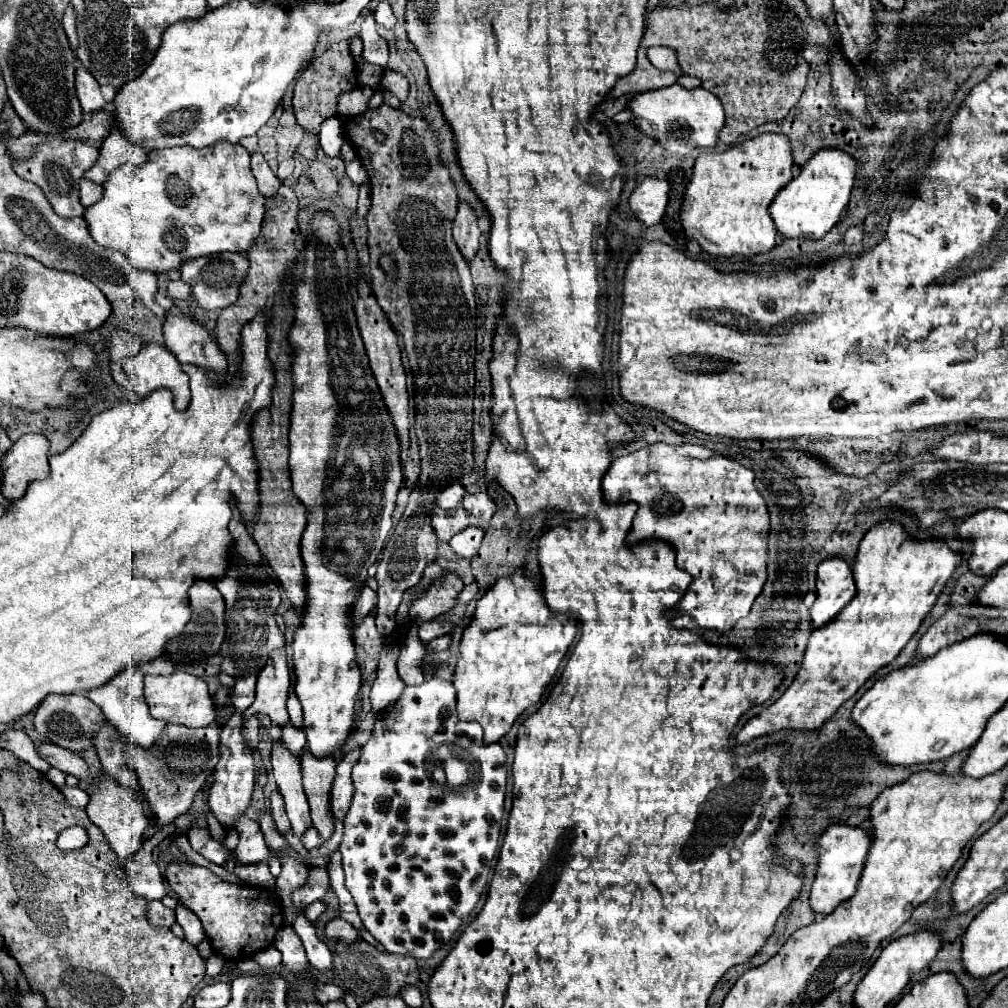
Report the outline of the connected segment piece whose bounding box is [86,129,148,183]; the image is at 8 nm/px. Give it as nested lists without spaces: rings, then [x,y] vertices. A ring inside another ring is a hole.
[[[112,129],[110,135],[100,145],[100,157],[94,163],[94,167],[86,173],[86,177],[94,183],[104,183],[106,177],[120,165],[132,163],[142,165],[144,159],[148,159],[148,151],[144,147],[134,145],[126,133],[120,129]]]

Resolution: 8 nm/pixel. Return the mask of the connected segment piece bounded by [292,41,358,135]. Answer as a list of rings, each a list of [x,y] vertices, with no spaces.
[[[340,41],[332,45],[326,53],[314,57],[312,65],[304,69],[302,75],[298,77],[294,87],[294,99],[292,99],[292,109],[302,131],[318,135],[324,119],[338,115],[338,97],[356,87],[358,87],[358,69],[348,51],[348,41]]]

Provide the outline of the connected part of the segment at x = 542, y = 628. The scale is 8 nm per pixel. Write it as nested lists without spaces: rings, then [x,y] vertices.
[[[516,571],[510,577],[500,577],[478,601],[474,619],[466,627],[460,641],[460,657],[452,679],[458,697],[458,717],[464,721],[478,721],[484,729],[484,741],[488,745],[498,743],[512,729],[516,719],[542,699],[574,637],[576,621],[570,615],[552,613],[548,609],[542,597],[538,575],[524,575],[522,571]]]

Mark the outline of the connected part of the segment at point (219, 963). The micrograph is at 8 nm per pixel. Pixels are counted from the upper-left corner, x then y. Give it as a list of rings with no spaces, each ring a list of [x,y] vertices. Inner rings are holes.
[[[214,953],[212,957],[208,957],[208,959],[206,959],[206,973],[208,973],[210,977],[218,975],[218,973],[222,971],[222,967],[224,967],[224,957],[222,957],[222,955]]]

